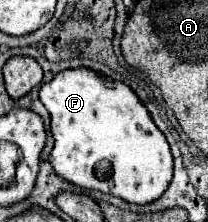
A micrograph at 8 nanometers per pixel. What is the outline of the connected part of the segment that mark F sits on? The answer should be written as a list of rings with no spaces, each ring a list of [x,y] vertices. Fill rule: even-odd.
[[[86,67],[66,69],[60,71],[50,83],[40,87],[40,101],[46,105],[52,117],[54,147],[48,159],[60,177],[82,189],[110,193],[138,205],[156,201],[168,189],[168,183],[172,181],[170,145],[164,133],[154,125],[144,103],[128,85]]]

